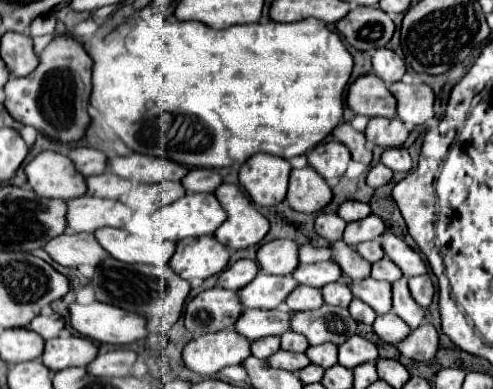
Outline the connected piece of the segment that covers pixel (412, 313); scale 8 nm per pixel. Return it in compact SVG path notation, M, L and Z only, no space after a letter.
M400 278L396 284L392 284L392 298L394 298L394 304L392 304L394 314L398 314L412 330L416 330L420 324L424 324L426 310L422 306L418 306L414 302L414 298L410 296L406 278Z

